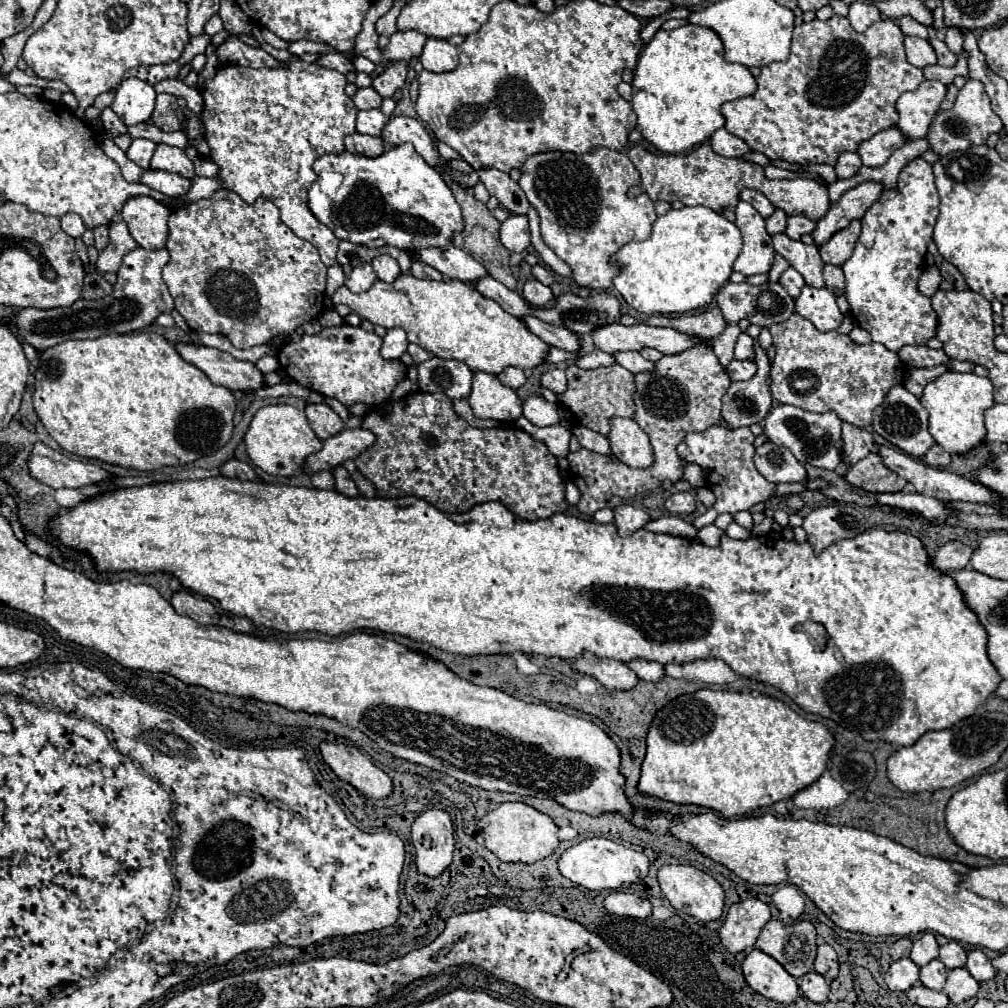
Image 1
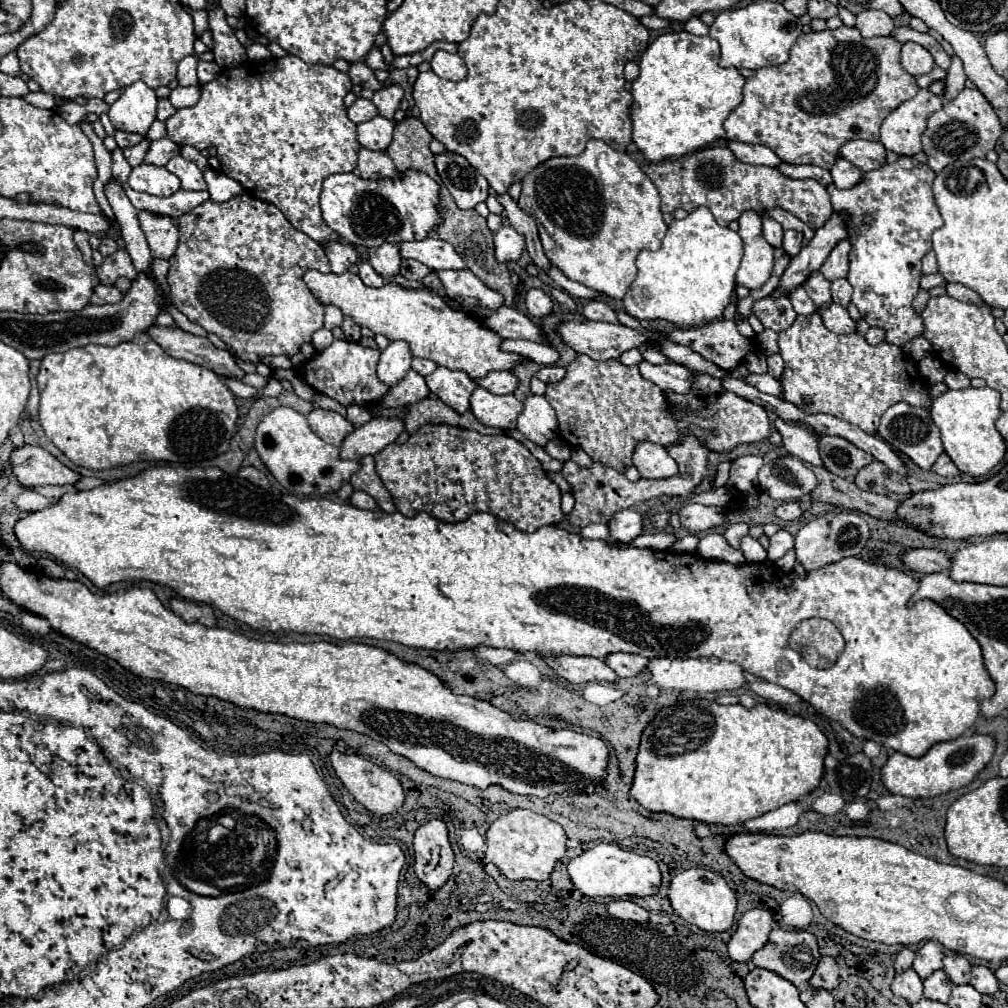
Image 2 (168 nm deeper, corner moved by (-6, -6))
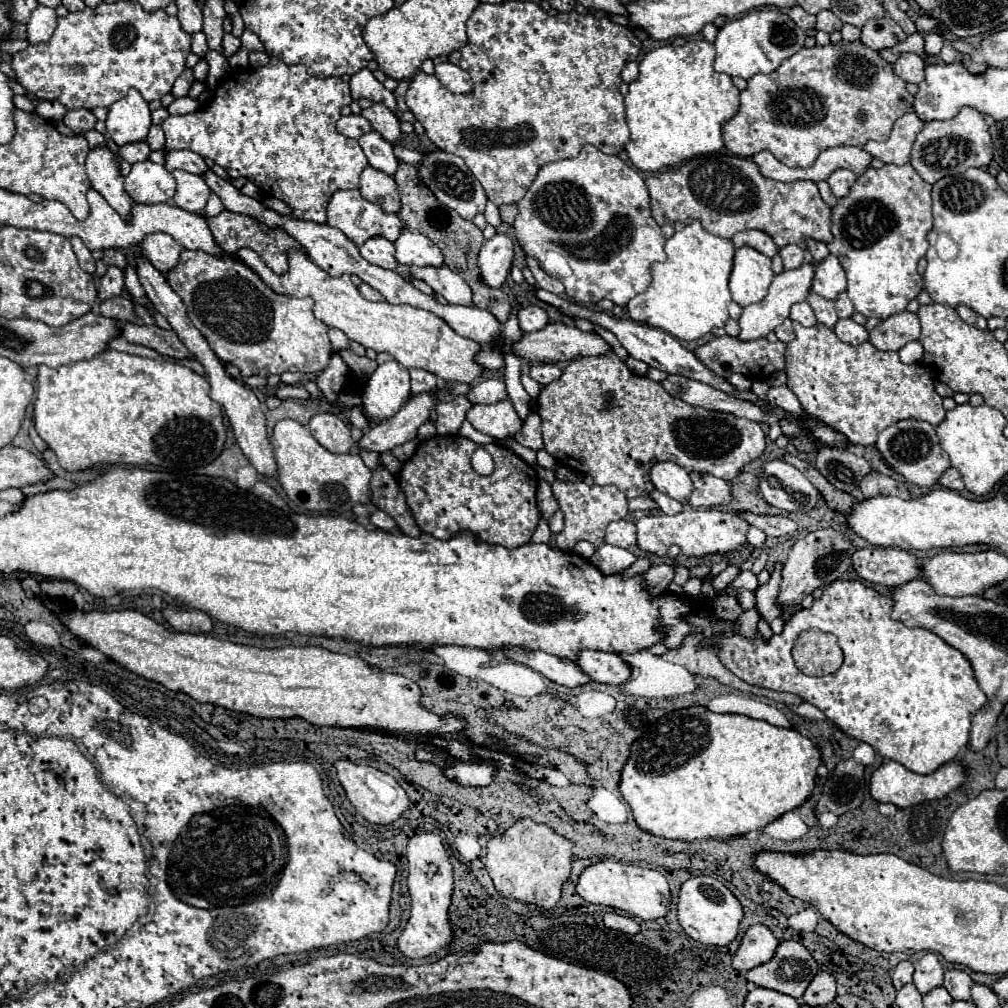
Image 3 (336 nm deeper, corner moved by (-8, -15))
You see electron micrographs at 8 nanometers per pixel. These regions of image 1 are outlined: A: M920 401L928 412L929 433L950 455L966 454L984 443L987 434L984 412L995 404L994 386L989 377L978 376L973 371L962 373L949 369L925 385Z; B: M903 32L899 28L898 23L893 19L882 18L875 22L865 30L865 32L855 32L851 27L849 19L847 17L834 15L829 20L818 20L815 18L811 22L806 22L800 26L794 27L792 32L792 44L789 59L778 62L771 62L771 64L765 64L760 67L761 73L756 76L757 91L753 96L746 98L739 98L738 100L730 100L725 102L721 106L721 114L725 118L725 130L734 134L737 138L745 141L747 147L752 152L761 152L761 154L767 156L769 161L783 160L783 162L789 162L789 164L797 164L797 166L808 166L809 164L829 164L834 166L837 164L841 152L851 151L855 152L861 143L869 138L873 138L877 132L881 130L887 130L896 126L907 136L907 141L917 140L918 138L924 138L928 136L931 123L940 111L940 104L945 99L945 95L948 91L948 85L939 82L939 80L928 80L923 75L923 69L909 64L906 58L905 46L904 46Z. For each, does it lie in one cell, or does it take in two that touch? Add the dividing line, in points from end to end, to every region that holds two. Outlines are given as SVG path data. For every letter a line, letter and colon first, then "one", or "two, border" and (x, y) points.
A: one
B: two, border (925, 78), (913, 91), (905, 91), (896, 100), (895, 109), (898, 114), (896, 125)

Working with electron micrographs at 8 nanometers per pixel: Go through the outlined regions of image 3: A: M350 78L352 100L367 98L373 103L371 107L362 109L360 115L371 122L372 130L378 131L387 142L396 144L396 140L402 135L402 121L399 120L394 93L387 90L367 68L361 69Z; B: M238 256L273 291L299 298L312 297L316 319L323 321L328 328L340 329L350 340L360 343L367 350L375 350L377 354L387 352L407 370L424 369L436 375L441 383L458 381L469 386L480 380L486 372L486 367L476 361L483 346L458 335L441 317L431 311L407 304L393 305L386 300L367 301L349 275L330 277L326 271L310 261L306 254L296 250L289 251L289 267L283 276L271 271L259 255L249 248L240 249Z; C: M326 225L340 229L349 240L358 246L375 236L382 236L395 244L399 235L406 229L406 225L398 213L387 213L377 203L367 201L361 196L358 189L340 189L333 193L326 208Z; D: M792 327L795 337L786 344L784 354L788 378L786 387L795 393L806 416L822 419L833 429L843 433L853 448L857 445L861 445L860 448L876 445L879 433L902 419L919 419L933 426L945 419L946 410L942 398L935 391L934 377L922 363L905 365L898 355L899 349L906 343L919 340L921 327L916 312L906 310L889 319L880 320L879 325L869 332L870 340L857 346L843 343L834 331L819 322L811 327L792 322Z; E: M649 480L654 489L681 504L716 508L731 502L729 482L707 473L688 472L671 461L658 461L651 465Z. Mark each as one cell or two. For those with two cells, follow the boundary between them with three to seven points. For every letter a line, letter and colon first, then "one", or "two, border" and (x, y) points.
A: two, border (373, 104), (375, 102), (382, 102), (397, 114)
B: one
C: one
D: two, border (870, 340), (880, 350), (897, 352)
E: two, border (688, 472), (693, 488), (688, 494), (686, 503)

